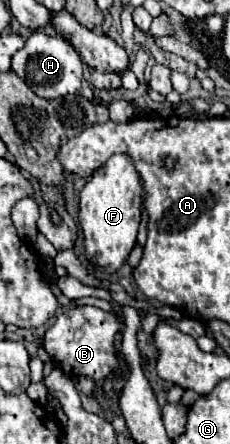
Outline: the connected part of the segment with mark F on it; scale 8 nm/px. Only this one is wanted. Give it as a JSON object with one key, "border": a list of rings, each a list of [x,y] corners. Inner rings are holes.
{"border":[[[115,154],[103,164],[91,180],[81,190],[81,204],[79,204],[79,224],[83,230],[83,248],[85,254],[91,256],[91,262],[101,268],[111,268],[111,272],[117,272],[129,258],[135,242],[137,242],[137,228],[141,222],[141,178],[127,154]]]}

